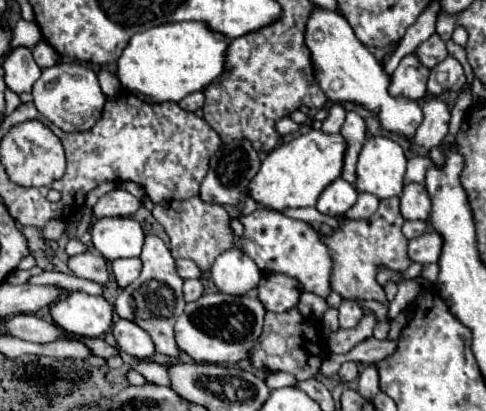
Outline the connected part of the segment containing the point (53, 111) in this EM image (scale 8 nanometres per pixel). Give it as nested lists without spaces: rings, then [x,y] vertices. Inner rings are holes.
[[[57,63],[53,67],[43,69],[41,77],[33,85],[33,103],[41,115],[45,115],[53,125],[59,129],[73,133],[73,131],[87,131],[91,129],[103,111],[105,95],[101,93],[97,75],[83,67],[83,63]]]

